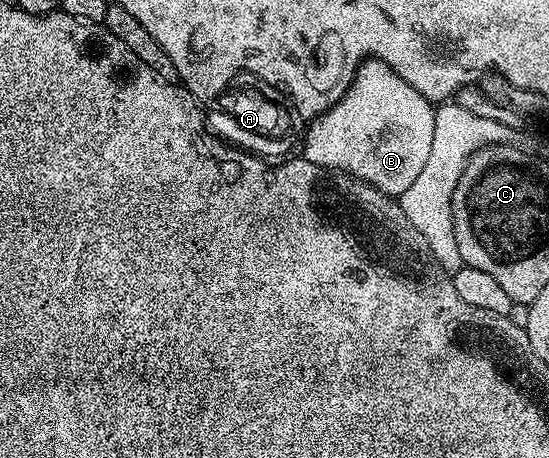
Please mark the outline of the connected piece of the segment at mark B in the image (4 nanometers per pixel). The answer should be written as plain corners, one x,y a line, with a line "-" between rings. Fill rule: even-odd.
367,58
344,97
307,128
302,157
310,164
347,174
396,199
416,181
432,149
435,106
387,63

